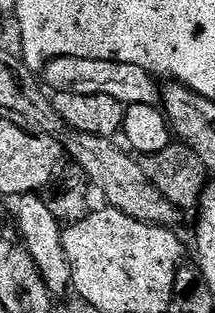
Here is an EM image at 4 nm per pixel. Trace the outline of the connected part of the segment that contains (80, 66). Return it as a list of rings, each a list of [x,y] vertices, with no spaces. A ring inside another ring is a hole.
[[[84,57],[54,58],[45,64],[42,79],[45,86],[54,93],[114,97],[124,106],[157,104],[160,99],[160,87],[155,76],[152,76],[148,70],[142,69],[140,65],[127,64],[126,62],[102,61],[101,58]]]

